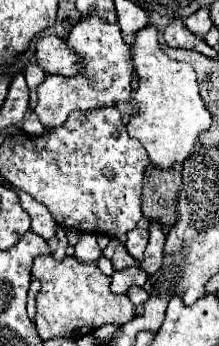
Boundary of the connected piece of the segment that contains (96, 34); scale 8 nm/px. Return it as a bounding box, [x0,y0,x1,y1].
[35,17,133,129]

